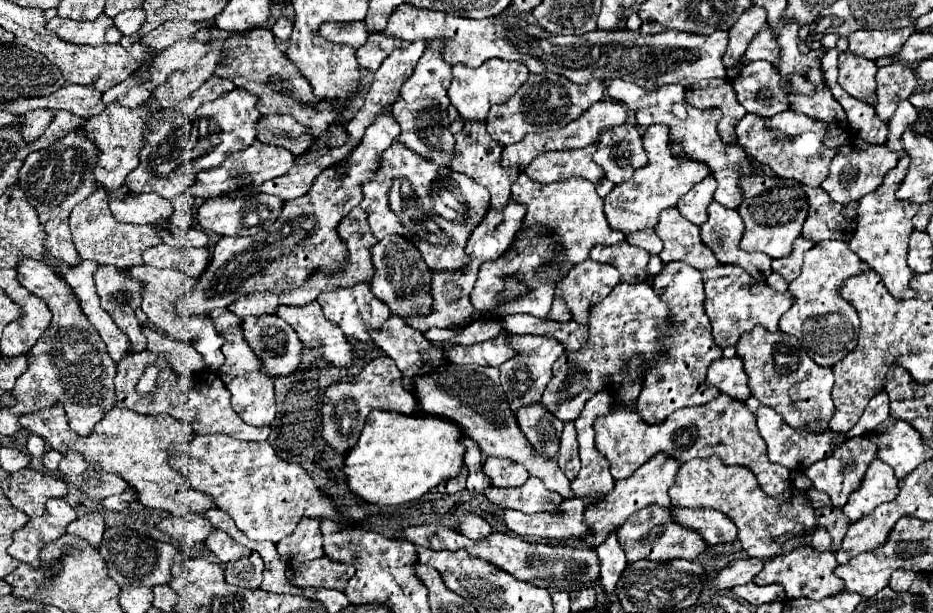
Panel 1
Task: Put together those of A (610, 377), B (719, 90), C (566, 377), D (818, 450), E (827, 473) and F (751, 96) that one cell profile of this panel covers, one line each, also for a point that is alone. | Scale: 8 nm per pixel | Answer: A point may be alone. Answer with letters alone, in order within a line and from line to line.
A C
B
D
E
F

